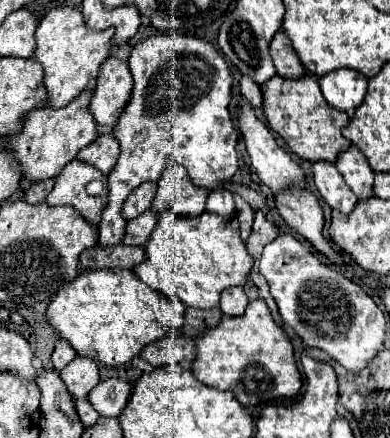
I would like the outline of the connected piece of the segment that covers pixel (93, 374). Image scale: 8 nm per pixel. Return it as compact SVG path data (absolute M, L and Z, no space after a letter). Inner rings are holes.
M76 357L60 371L60 377L74 399L86 397L100 383L98 363L88 357Z

